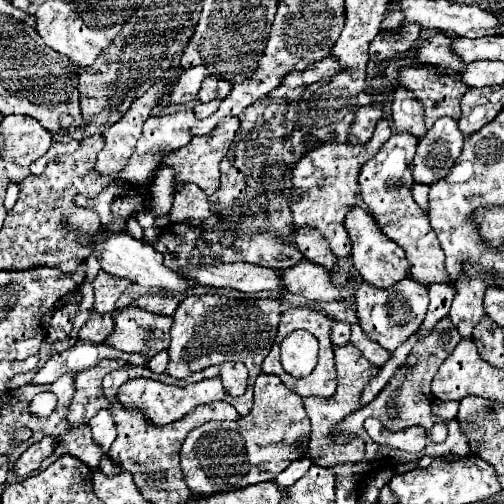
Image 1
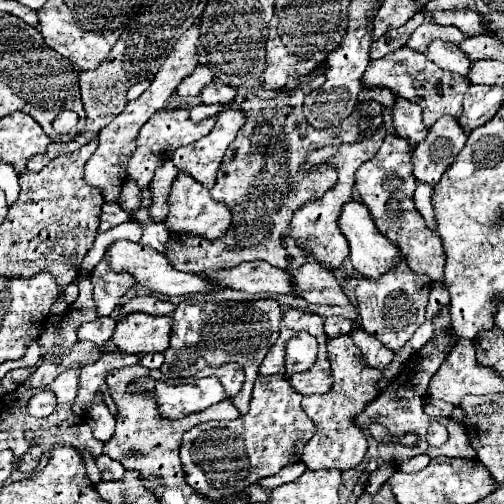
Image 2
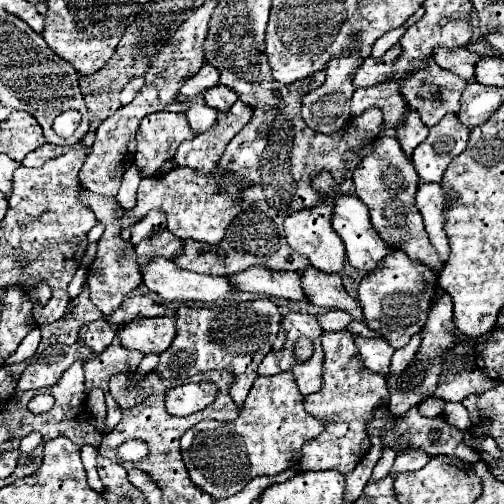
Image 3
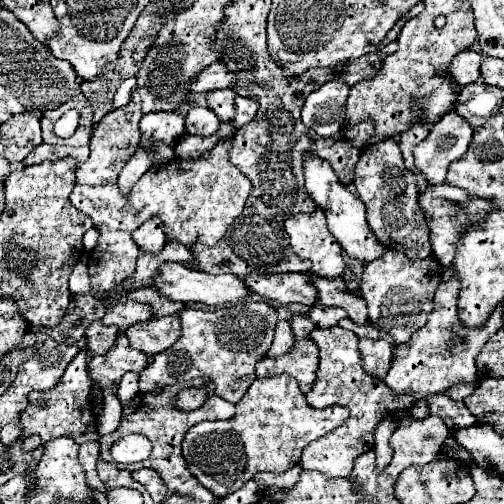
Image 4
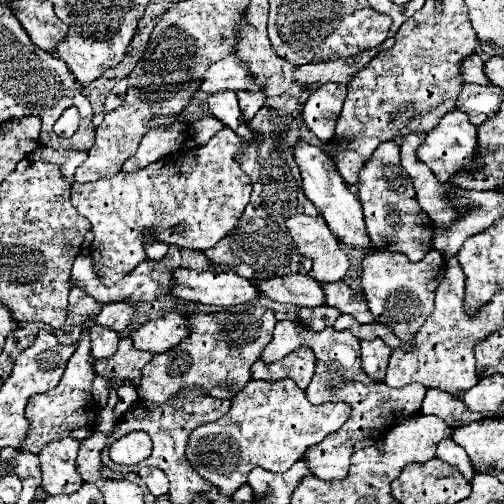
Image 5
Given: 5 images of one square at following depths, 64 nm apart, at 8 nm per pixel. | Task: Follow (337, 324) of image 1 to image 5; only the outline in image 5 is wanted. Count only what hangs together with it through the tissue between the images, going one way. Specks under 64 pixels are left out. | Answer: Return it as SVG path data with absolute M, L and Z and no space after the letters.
M318 306L318 308L300 308L296 312L296 322L302 324L308 330L320 332L328 326L332 326L336 322L336 318L340 316L338 308L330 308L330 306Z

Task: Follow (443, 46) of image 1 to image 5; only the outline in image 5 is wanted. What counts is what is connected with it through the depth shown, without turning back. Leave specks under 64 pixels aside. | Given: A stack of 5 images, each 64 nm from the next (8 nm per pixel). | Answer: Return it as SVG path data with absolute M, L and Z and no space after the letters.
M472 54L464 62L462 76L464 76L464 82L472 82L472 84L480 84L480 86L490 86L488 76L484 74L484 62L482 62L482 58L478 54Z

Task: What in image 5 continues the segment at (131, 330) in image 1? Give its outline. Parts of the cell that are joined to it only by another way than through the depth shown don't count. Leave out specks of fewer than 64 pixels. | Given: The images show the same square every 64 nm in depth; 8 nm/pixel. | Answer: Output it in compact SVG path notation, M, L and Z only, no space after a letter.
M168 312L158 320L150 320L148 324L142 324L136 332L132 332L134 346L138 350L148 350L152 354L166 352L180 344L190 334L190 326L186 322L188 314L180 312Z

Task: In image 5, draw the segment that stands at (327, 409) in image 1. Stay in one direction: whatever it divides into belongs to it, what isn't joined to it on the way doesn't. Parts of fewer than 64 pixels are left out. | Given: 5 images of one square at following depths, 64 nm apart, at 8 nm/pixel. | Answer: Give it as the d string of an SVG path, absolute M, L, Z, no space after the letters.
M280 320L274 330L272 342L264 348L260 354L260 360L264 362L276 362L282 360L292 352L292 348L306 346L316 356L316 374L312 378L312 384L306 388L306 396L312 404L324 404L324 402L346 402L352 408L352 414L348 422L338 430L326 436L324 442L312 446L304 458L308 460L308 466L312 474L320 480L342 480L348 474L350 468L350 454L358 448L374 446L392 426L402 424L416 416L420 412L420 404L424 398L426 388L422 384L408 384L402 388L390 388L384 382L372 382L370 376L360 366L360 340L352 332L336 332L334 328L324 328L322 332L312 332L302 328L296 322Z

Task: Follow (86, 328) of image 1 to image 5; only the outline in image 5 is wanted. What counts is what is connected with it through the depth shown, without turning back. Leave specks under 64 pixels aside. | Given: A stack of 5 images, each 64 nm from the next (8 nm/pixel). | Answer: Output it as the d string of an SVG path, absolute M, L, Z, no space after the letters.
M96 324L90 326L90 340L92 340L92 356L94 360L100 360L100 358L110 358L116 348L118 348L118 334L114 330L106 330L106 328L100 328Z

